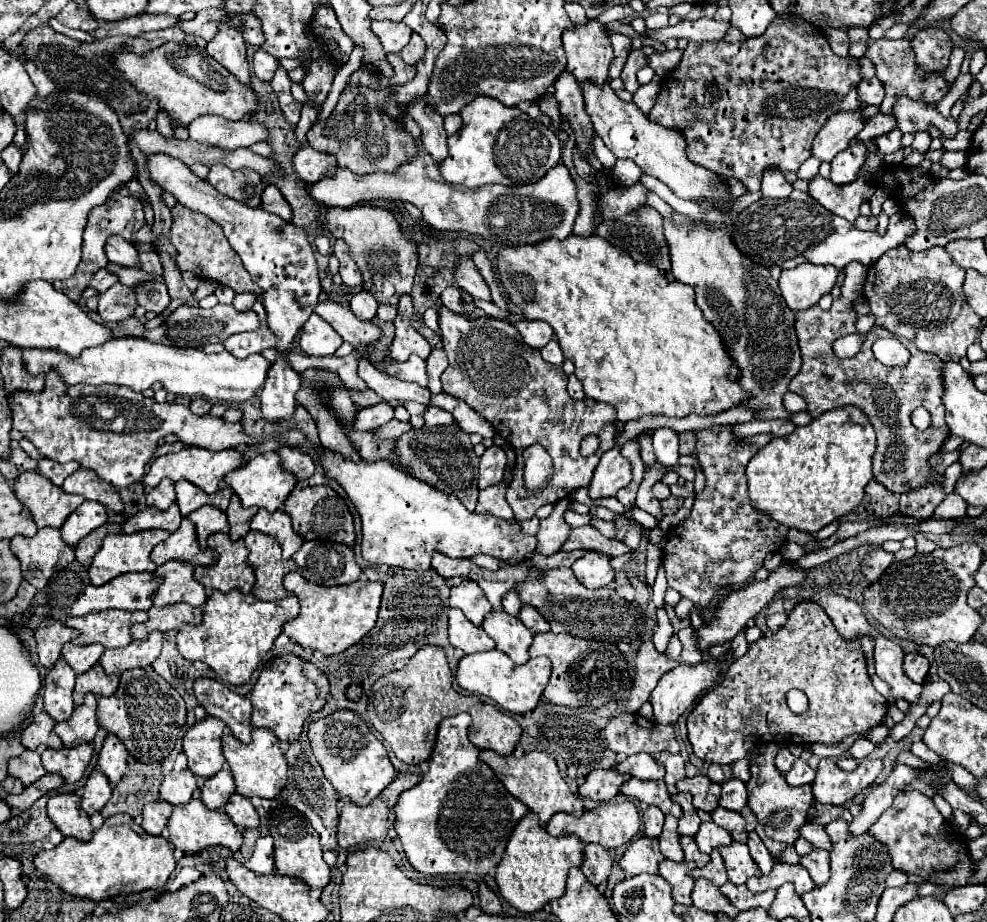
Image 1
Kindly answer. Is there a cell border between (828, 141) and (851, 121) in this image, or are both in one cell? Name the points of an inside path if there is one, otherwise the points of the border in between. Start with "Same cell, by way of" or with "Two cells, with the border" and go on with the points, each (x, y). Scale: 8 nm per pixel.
Same cell, by way of (841, 132)

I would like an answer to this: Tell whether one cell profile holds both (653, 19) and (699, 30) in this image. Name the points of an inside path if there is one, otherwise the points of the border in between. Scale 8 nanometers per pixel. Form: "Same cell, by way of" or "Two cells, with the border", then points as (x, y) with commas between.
Two cells, with the border (647, 31), (660, 30), (661, 28), (666, 28), (668, 25)

